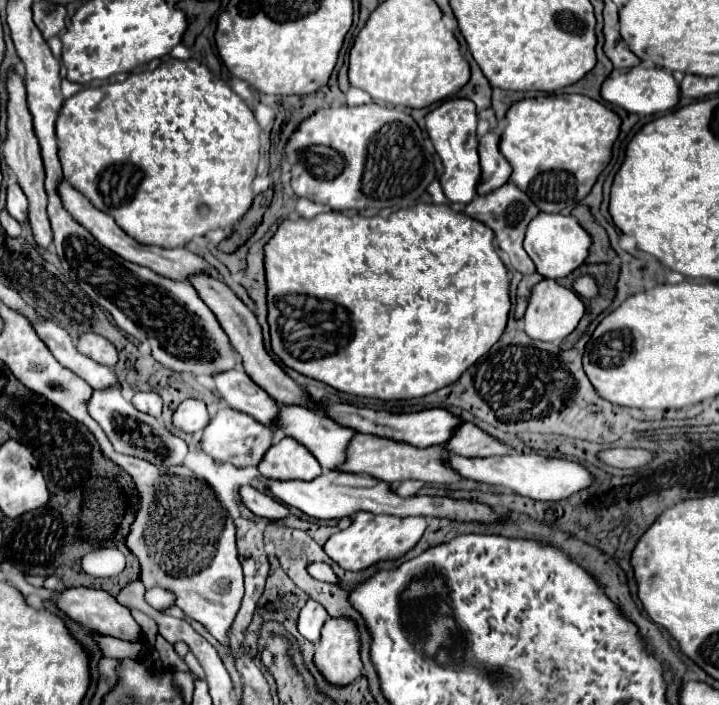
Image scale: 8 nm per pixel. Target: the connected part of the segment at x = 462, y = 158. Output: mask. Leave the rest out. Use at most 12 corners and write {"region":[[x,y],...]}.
{"region":[[449,98],[425,116],[445,196],[469,204],[481,174],[475,104]]}

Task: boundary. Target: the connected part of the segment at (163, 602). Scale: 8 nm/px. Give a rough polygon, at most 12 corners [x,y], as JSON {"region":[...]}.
{"region":[[163,588],[146,591],[155,610],[173,606],[175,596]]}

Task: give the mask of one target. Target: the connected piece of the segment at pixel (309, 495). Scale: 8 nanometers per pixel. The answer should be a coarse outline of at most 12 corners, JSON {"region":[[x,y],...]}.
{"region":[[323,472],[311,482],[265,480],[269,492],[307,516],[359,510],[495,522],[489,506],[401,498],[371,476]]}

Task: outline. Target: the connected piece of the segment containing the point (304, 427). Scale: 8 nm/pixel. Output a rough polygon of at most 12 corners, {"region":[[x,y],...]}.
{"region":[[301,406],[277,424],[315,454],[323,470],[345,464],[357,434]]}

